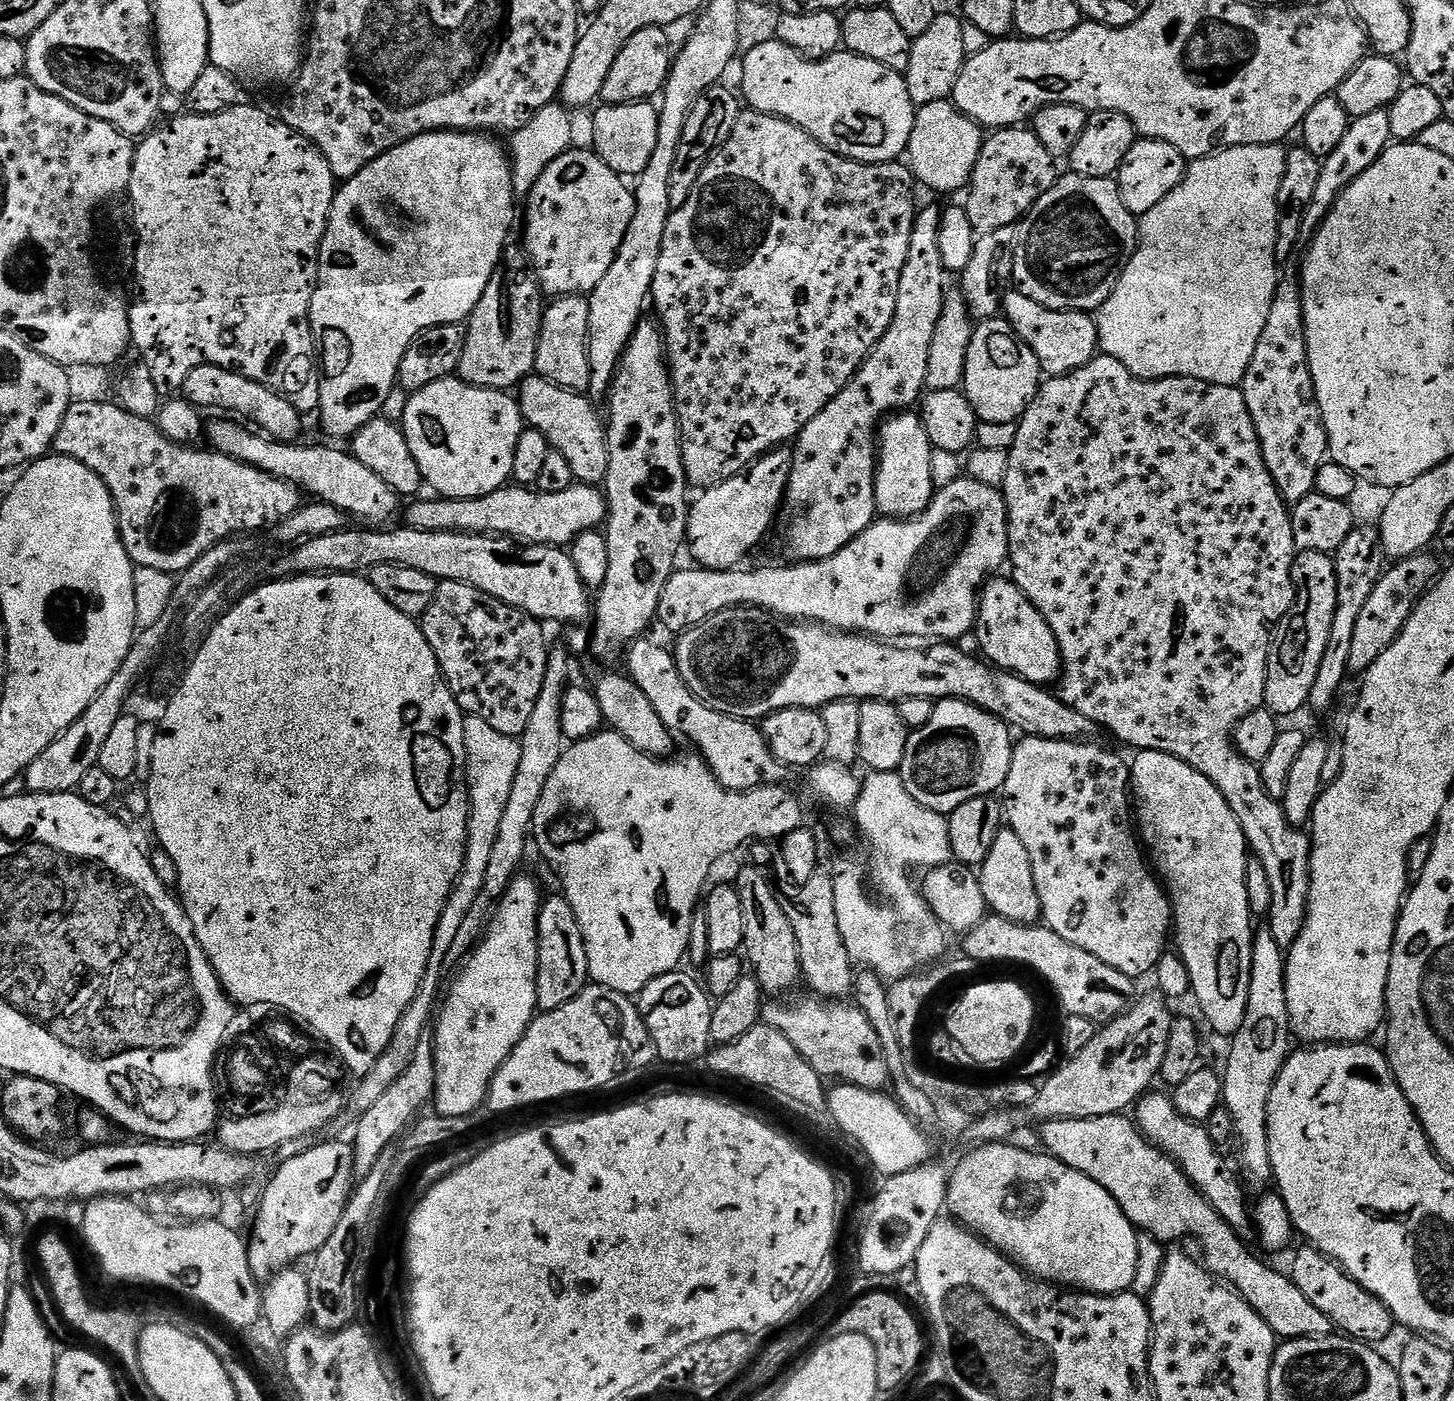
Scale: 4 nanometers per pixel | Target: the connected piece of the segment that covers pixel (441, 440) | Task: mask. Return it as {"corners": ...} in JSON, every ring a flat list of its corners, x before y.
{"corners":[[455,375,430,382,430,386,409,395,402,421,404,437,410,446,410,454,414,454,414,462,418,462,418,470,424,475,425,485,429,489,432,487,437,497,445,500,473,500,505,487,512,480,514,450,526,425,520,414,519,403,508,396,511,395,507,391,479,388]]}

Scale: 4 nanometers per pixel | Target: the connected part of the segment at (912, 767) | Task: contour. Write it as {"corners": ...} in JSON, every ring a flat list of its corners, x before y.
{"corners":[[938,700,935,706,930,722,909,735,898,775,914,802,947,814,970,798,991,796,1003,789,1006,774,1010,774,1014,732,969,700]]}

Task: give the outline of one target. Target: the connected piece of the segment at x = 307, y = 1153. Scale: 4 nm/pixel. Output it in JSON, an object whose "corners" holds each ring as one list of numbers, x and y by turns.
{"corners":[[328,1140,325,1144,314,1145,313,1148,312,1145,305,1147,303,1152,299,1152,294,1158,285,1160,279,1165,281,1168,277,1170,276,1177,265,1186,264,1192,262,1188,262,1195,259,1197,258,1207,254,1212,254,1215,256,1215,256,1225,252,1228,252,1240,250,1238,247,1241,250,1270,255,1274,257,1281,267,1282,271,1280,276,1273,282,1272,285,1268,300,1262,296,1260,302,1259,303,1256,308,1256,307,1258,315,1257,319,1248,321,1248,330,1238,330,1234,334,1234,334,1226,338,1226,338,1222,342,1218,342,1214,346,1210,346,1206,348,1205,349,1200,351,1200,354,1191,354,1173,356,1170,356,1167,354,1166,355,1157,356,1155,352,1152,351,1143,346,1142,346,1144,343,1144,340,1140]]}

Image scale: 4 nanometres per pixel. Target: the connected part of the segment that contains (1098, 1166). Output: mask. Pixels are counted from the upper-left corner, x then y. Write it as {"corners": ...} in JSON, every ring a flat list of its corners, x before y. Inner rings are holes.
{"corners":[[1124,1114,1077,1120,1058,1118,1043,1121,1039,1128,1043,1151,1078,1170,1078,1174,1086,1174,1086,1178,1098,1182,1098,1186,1106,1189,1114,1202,1122,1206,1126,1218,1141,1233,1161,1242,1188,1240,1193,1236,1200,1247,1204,1267,1236,1289,1281,1341,1333,1335,1330,1318,1298,1290,1291,1275,1284,1273,1283,1276,1278,1269,1252,1256,1245,1240,1192,1185,1172,1157,1146,1139,1135,1119]]}

